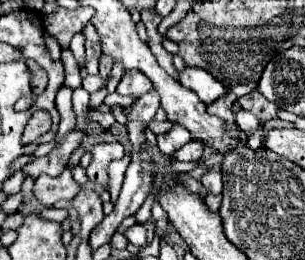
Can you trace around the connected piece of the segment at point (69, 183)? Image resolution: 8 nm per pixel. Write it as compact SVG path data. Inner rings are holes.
M64 170L58 178L52 178L48 174L42 174L34 182L34 196L44 204L52 206L58 200L72 200L80 192L80 184L72 178L70 170Z

